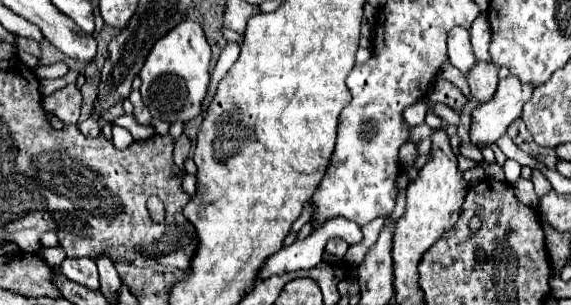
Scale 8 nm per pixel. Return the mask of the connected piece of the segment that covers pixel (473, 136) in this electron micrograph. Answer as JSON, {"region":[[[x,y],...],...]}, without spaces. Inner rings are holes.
{"region":[[[507,77],[499,81],[499,87],[487,103],[481,103],[471,113],[469,141],[473,147],[493,145],[507,127],[521,117],[523,105],[531,99],[533,87],[519,83],[517,77]]]}

